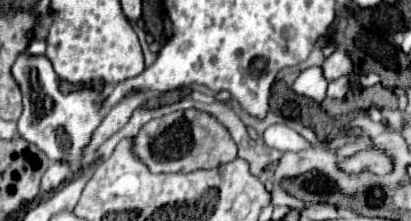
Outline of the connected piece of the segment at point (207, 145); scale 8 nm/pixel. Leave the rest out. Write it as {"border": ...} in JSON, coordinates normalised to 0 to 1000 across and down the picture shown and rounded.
{"border":[[[477,489],[433,498],[394,534],[365,543],[341,579],[321,643],[321,697],[375,787],[521,760],[564,733],[579,706],[574,688],[574,643],[564,633],[560,597],[516,516]]]}

